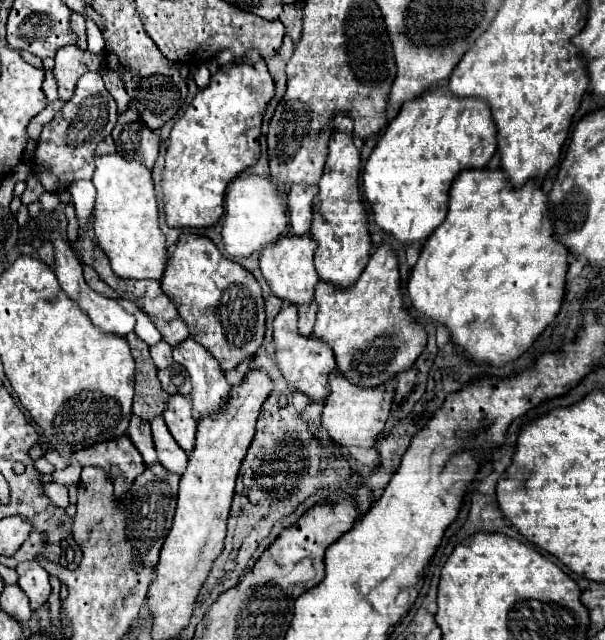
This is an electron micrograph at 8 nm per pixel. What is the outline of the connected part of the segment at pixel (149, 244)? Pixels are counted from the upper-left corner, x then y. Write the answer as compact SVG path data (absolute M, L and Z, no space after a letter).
M120 155L96 157L92 183L98 191L94 205L96 245L106 253L112 271L122 279L160 279L166 265L166 239L158 225L158 205L150 169Z

